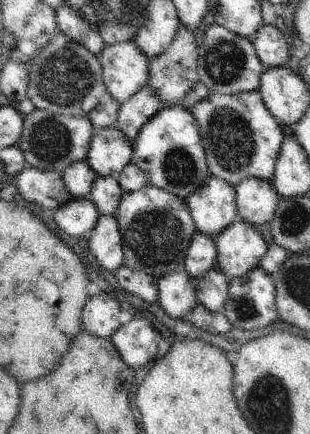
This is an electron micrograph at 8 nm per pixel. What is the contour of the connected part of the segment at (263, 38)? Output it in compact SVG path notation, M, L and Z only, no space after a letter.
M262 25L255 33L253 42L256 54L267 68L285 66L291 56L289 44L282 32L274 25Z

